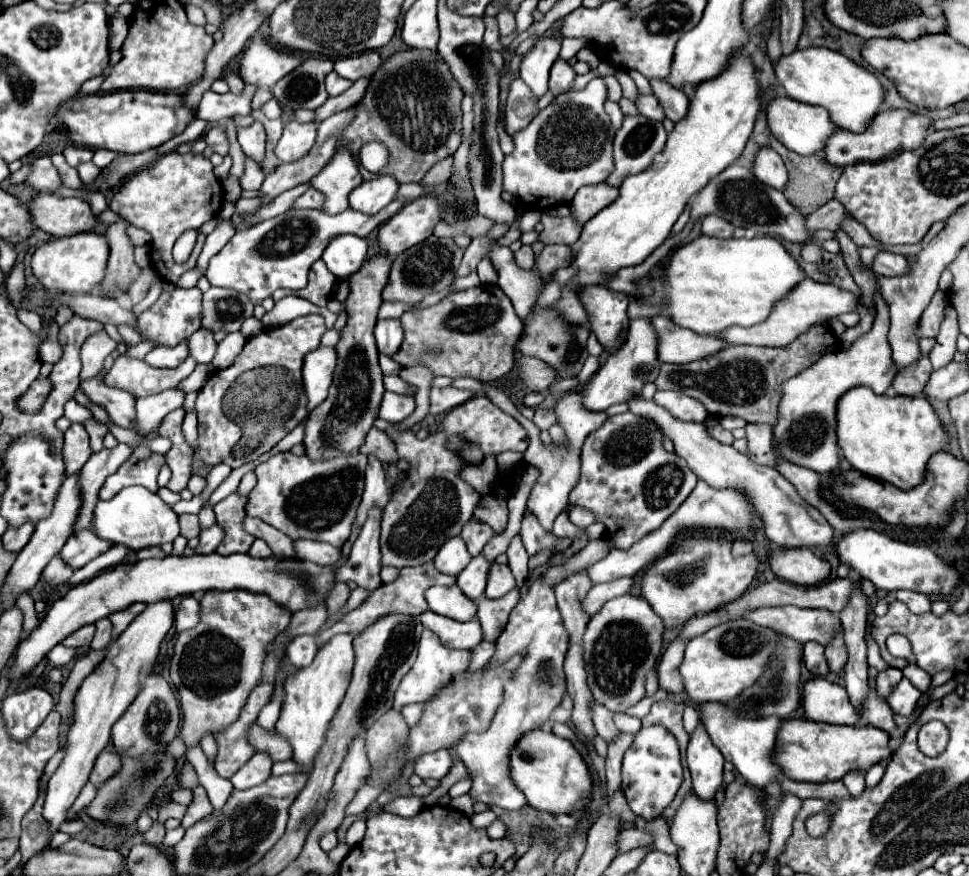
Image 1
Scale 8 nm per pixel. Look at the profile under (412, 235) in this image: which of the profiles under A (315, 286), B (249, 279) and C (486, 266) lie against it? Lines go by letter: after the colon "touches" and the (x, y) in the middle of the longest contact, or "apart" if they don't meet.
A: apart
B: touches (390, 217)
C: apart

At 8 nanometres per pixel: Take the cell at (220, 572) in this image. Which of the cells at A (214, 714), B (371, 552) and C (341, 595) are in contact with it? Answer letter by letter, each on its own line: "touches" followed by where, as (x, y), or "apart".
A: touches (253, 592)
B: touches (348, 555)
C: touches (329, 592)

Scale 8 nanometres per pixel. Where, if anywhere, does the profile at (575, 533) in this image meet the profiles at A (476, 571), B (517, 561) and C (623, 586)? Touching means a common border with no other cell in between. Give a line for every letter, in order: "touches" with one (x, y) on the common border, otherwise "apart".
A: apart
B: apart
C: apart

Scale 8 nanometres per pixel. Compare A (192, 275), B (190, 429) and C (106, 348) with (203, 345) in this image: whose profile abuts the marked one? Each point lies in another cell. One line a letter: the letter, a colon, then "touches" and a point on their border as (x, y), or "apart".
A: apart
B: apart
C: apart

